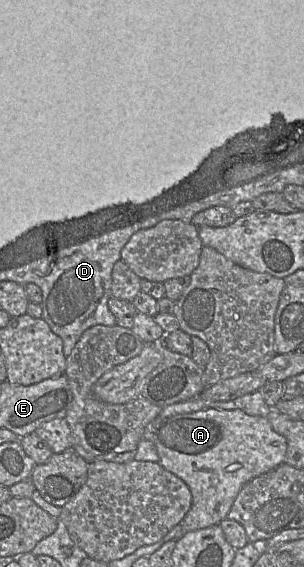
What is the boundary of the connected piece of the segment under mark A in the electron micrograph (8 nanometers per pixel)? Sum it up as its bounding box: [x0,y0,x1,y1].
[143,408,286,533]

